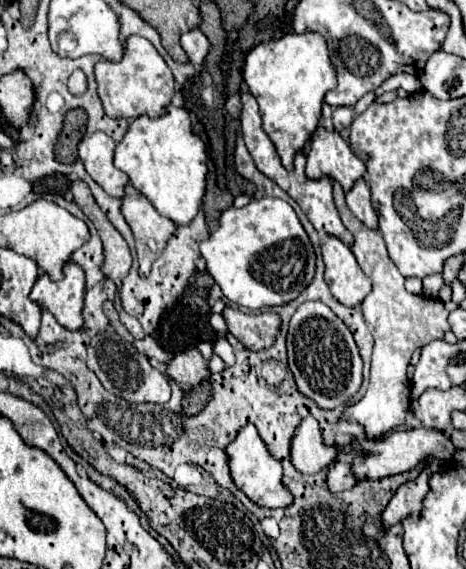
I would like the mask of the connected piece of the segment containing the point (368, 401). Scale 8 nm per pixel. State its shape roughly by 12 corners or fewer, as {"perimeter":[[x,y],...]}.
{"perimeter":[[333,200],[373,282],[375,340],[365,396],[347,420],[377,438],[405,424],[411,352],[449,330],[441,300],[413,296],[381,232]]}

